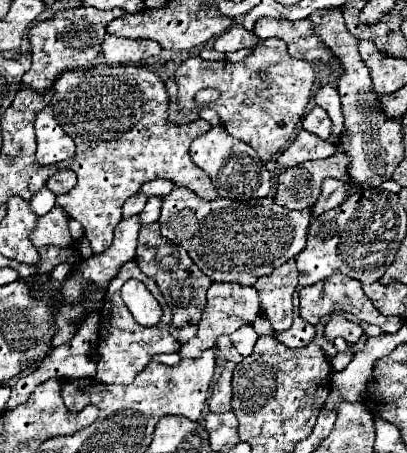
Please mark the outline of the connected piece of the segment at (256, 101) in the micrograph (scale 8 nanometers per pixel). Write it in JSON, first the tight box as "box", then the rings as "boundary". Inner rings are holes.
{"box":[175,37,315,161],"boundary":[[[277,37],[263,39],[257,45],[259,47],[239,63],[203,61],[201,57],[189,57],[177,67],[175,77],[179,87],[179,105],[183,111],[199,112],[193,101],[195,93],[203,87],[217,89],[219,99],[207,103],[205,107],[217,111],[221,125],[233,137],[251,145],[261,161],[269,161],[289,143],[297,123],[303,119],[313,97],[315,71],[307,61],[291,57],[287,53],[285,41]]]}

